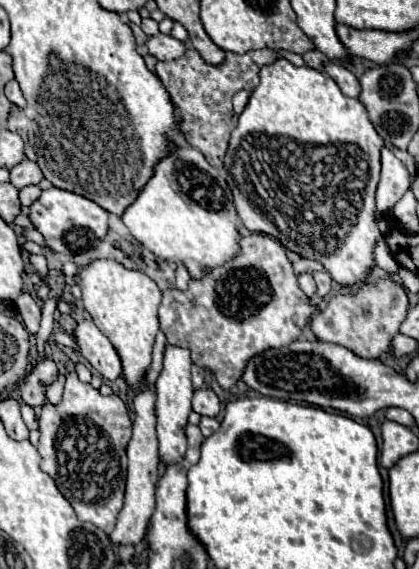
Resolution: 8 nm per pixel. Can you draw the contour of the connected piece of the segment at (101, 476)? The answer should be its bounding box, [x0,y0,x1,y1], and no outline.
[36,372,132,534]

